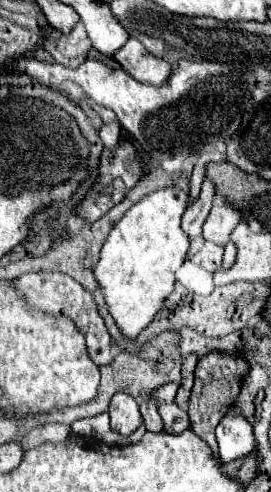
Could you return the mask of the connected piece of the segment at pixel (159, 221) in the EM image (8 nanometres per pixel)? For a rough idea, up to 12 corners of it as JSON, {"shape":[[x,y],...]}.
{"shape":[[148,193],[104,241],[94,273],[130,339],[174,289],[190,193]]}

